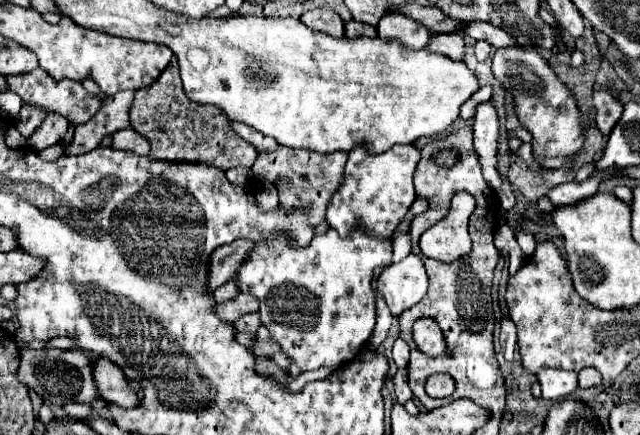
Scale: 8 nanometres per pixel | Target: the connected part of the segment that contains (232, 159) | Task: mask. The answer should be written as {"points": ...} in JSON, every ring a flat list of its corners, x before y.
{"points":[[172,58,170,66,158,76,152,86,136,92,130,108,130,122,136,132,150,140,152,148,148,156,154,160,204,162,220,170,230,170,236,166,252,168,254,158,258,158,254,146,230,128,230,120,222,110,216,106,200,106,186,98,176,58]]}

